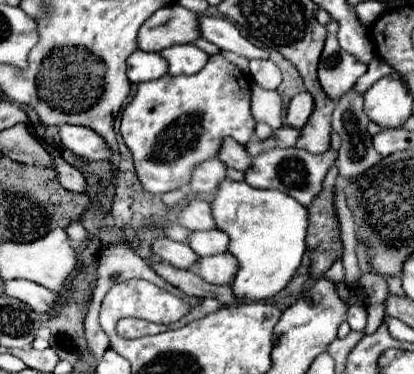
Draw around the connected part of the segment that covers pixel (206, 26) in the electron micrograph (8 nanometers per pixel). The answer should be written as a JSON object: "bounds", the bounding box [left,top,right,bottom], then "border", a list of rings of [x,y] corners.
{"bounds":[199,17,269,59],"border":[[[199,17],[201,37],[219,45],[225,51],[233,51],[247,59],[269,59],[269,51],[255,47],[251,41],[239,35],[239,29],[225,17]]]}

